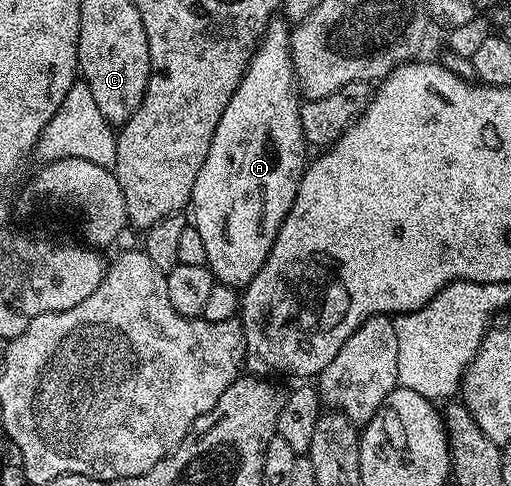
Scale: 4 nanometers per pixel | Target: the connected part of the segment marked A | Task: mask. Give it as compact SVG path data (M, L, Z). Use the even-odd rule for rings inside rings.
M274 19L265 26L265 35L254 51L239 87L235 87L235 95L231 95L227 111L223 111L223 119L219 119L219 127L215 127L211 151L207 151L207 159L203 159L199 175L195 175L191 223L199 231L207 250L205 264L220 284L230 285L238 291L244 290L251 279L259 275L263 263L267 263L267 255L271 255L279 227L295 203L301 176L305 174L307 142L301 126L303 101L289 50L290 36L290 26L284 20Z

